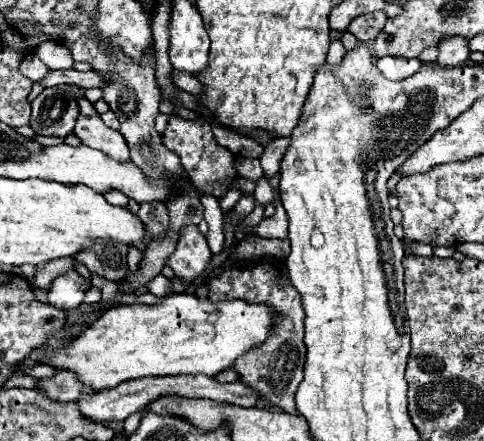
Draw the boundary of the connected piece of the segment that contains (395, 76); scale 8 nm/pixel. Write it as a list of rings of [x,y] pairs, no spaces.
[[[382,56],[376,62],[376,66],[388,80],[404,80],[404,78],[412,76],[422,66],[422,62],[418,58],[404,60],[404,58],[394,58],[394,56]]]

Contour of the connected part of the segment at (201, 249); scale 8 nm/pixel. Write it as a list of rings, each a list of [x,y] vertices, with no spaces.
[[[184,228],[176,244],[176,250],[168,258],[166,266],[174,270],[174,276],[182,278],[184,282],[192,282],[206,270],[206,266],[210,264],[210,258],[212,258],[212,252],[202,232],[198,228]]]

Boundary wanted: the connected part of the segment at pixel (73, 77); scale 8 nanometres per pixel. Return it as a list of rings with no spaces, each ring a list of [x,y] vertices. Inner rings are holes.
[[[70,70],[70,72],[50,72],[42,84],[44,86],[58,86],[58,84],[76,84],[78,88],[100,88],[104,86],[104,78],[96,72],[76,72],[76,70]]]

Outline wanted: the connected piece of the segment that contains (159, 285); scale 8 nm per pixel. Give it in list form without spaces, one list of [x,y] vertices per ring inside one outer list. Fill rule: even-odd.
[[[158,274],[158,276],[154,276],[154,278],[146,284],[146,288],[148,288],[148,292],[152,292],[154,296],[164,296],[164,294],[170,290],[170,280],[164,278],[162,274]]]

